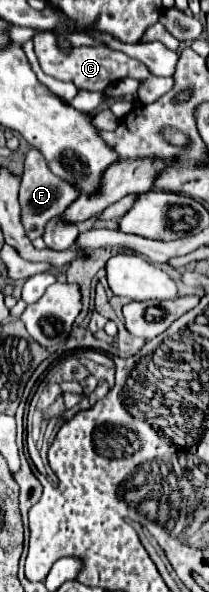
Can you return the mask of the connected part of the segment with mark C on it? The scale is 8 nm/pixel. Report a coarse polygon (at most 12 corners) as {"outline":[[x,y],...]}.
{"outline":[[40,33],[40,69],[78,89],[104,91],[124,77],[142,79],[140,103],[174,87],[148,67],[106,47],[62,49]]}

